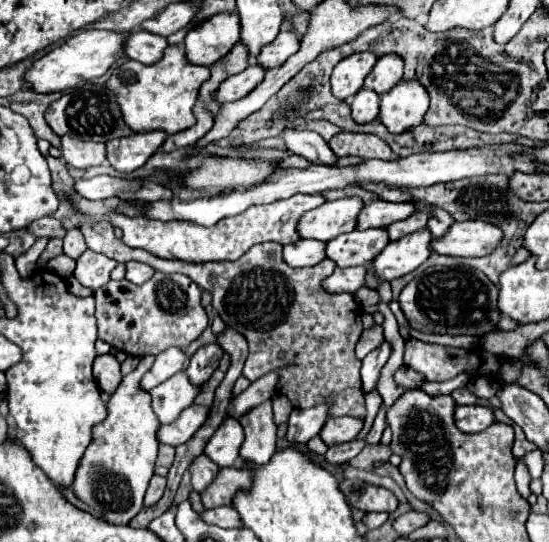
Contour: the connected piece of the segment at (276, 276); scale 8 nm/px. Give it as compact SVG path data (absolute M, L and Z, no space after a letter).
M73 210L73 220L77 228L83 232L87 248L101 252L117 262L145 262L153 266L159 272L181 272L187 274L199 288L213 290L215 288L215 304L213 308L219 312L223 322L227 326L233 326L235 330L243 332L243 336L249 342L249 356L245 360L243 376L251 382L267 374L269 370L281 368L281 378L277 384L277 392L285 394L295 408L311 408L321 402L331 400L329 416L357 416L365 418L365 402L363 402L363 386L359 384L359 368L361 360L355 356L355 344L363 332L361 324L361 304L355 300L353 294L327 294L323 288L323 280L331 276L335 270L333 260L321 260L315 266L307 268L291 268L283 260L283 246L275 242L257 244L255 248L247 250L239 260L221 260L221 262L207 262L207 264L183 264L183 260L159 260L159 256L151 256L151 252L143 252L139 248L127 248L121 240L117 242L113 234L113 226L107 222L95 222L85 220L85 216L79 210Z

